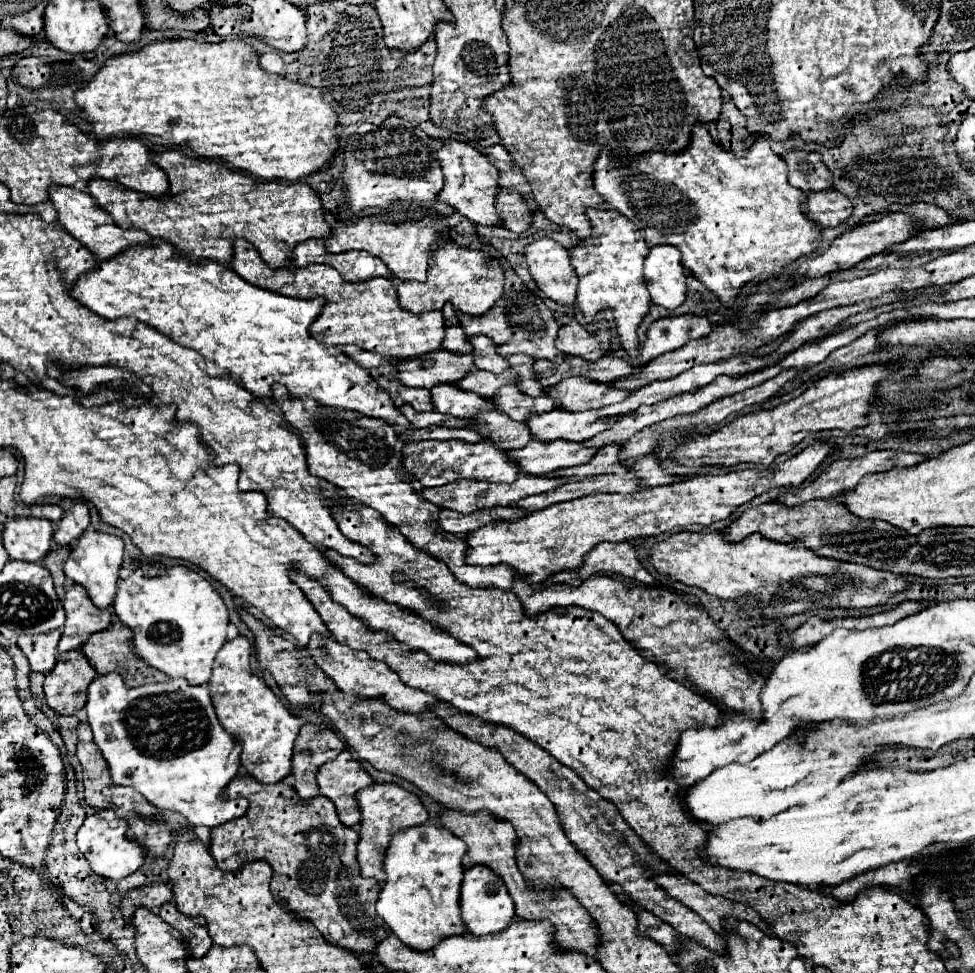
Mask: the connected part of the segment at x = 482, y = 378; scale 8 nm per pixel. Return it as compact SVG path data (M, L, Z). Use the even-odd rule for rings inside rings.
M472 370L464 380L458 380L456 386L466 392L476 392L478 396L492 396L500 386L504 386L504 374L492 374L484 370Z

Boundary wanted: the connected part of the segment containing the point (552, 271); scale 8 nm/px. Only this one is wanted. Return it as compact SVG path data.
M540 238L526 246L526 262L538 288L558 304L576 302L576 272L568 260L568 250L552 238Z

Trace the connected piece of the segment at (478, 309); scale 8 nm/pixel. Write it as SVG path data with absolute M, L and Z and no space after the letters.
M448 242L436 248L436 252L432 252L428 280L424 284L402 282L398 286L398 304L408 312L420 314L424 310L440 310L446 302L452 302L456 310L470 314L470 316L480 316L496 304L502 292L504 292L504 270L498 264L498 260L488 258L486 254L478 250L464 248L456 242Z

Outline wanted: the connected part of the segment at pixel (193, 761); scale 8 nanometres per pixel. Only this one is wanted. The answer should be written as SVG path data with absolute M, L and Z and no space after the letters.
M116 672L98 674L88 688L86 712L94 732L94 742L108 762L114 784L132 786L158 810L174 810L194 826L216 828L246 814L246 798L232 800L226 796L226 786L240 770L242 746L218 722L206 684L190 686L184 678L168 678L164 682L128 688Z

